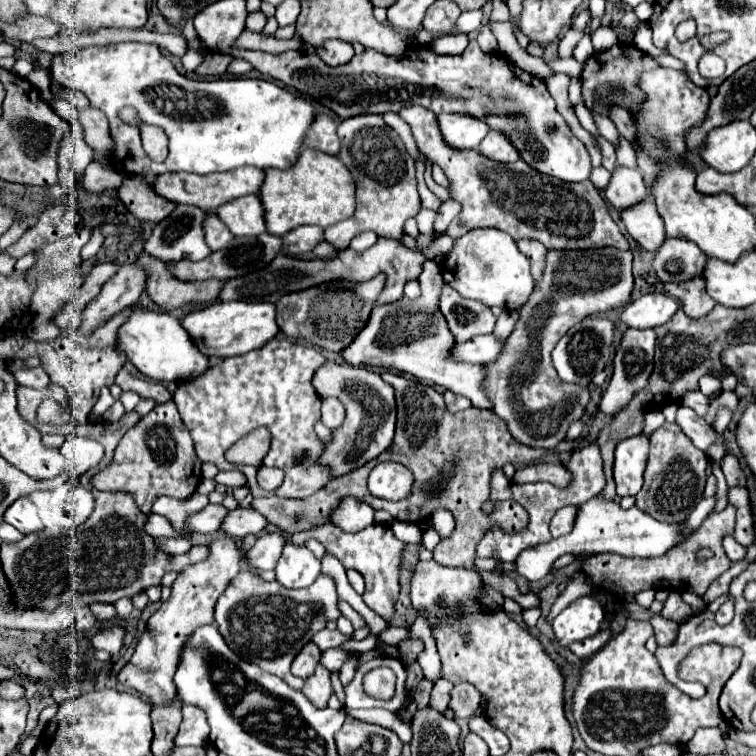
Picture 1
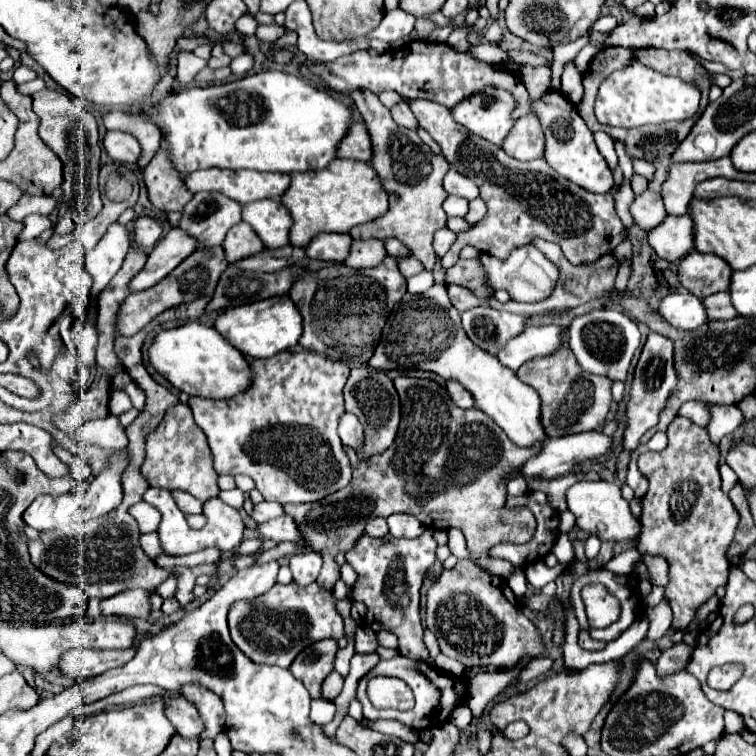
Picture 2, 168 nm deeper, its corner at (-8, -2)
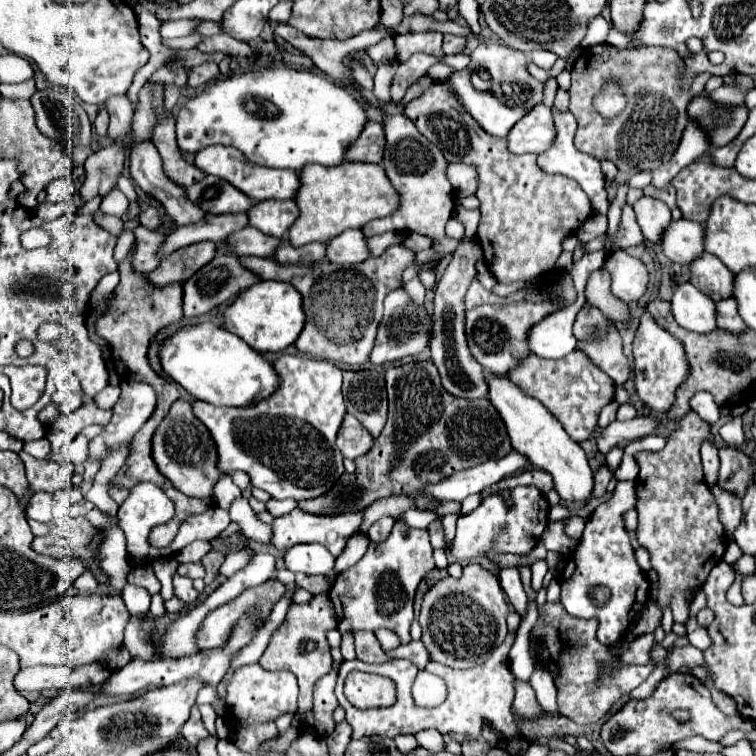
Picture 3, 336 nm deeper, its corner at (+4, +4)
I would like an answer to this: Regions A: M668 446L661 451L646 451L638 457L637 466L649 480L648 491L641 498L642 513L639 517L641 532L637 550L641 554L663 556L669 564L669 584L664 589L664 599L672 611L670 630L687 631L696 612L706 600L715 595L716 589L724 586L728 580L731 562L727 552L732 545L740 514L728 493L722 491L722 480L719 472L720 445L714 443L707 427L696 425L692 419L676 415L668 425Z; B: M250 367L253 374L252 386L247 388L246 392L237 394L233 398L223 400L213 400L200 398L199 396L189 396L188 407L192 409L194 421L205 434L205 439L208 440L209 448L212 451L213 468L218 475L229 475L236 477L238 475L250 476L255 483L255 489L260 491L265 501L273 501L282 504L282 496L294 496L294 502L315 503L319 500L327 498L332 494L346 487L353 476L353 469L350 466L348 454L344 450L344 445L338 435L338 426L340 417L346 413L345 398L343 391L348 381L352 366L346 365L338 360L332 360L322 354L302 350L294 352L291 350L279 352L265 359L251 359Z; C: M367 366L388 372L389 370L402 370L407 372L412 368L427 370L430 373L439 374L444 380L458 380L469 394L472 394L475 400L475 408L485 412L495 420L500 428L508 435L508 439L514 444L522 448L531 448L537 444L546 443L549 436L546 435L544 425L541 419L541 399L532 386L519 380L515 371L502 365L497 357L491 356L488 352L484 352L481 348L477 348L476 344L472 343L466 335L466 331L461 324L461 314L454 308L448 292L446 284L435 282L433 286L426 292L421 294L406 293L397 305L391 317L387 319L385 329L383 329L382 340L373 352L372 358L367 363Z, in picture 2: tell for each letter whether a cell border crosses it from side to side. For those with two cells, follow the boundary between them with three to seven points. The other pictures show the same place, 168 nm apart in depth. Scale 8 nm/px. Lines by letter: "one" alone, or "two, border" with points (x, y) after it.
A: one
B: one
C: one

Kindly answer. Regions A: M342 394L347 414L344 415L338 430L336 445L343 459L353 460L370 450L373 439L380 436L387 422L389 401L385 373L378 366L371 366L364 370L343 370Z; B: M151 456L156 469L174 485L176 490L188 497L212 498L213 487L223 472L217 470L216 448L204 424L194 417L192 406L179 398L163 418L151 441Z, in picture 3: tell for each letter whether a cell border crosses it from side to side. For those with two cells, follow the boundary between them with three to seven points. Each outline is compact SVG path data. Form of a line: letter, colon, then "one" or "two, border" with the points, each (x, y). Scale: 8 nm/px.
A: two, border (347, 413), (361, 425), (373, 438)
B: one

